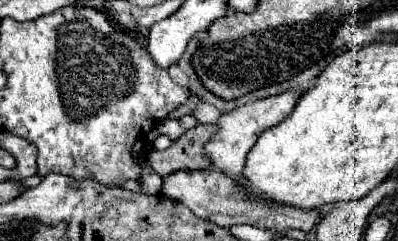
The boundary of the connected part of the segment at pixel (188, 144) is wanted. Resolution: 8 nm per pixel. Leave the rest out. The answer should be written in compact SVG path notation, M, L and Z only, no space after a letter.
M197 124L179 136L167 150L151 150L147 158L153 158L153 168L165 178L179 170L201 170L209 166L203 146L217 128L213 124Z

